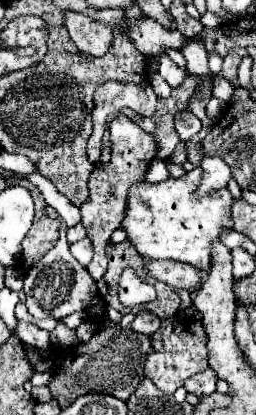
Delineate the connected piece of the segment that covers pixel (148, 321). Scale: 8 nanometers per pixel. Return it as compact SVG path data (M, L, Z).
M140 311L138 315L136 315L136 319L132 321L132 329L134 331L138 331L138 333L142 333L142 335L154 335L158 329L160 329L160 325L162 325L162 321L154 315L154 313L150 313L150 311Z

